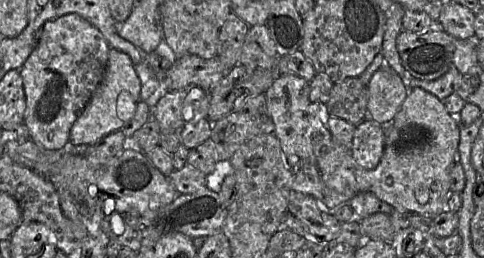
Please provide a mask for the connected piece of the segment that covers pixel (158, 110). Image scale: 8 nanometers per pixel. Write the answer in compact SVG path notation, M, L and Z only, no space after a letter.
M187 86L175 91L164 91L152 109L161 133L177 133L189 123L208 119L209 91L198 86Z

